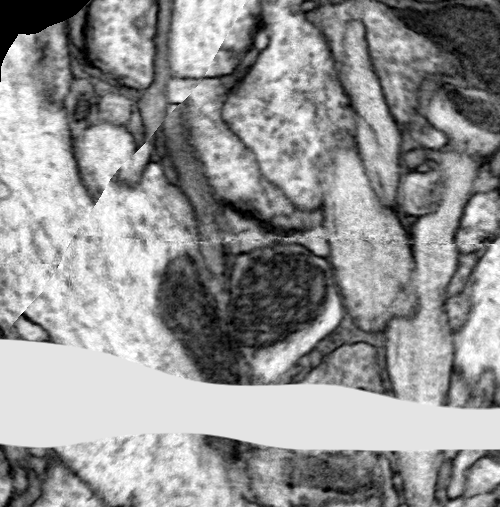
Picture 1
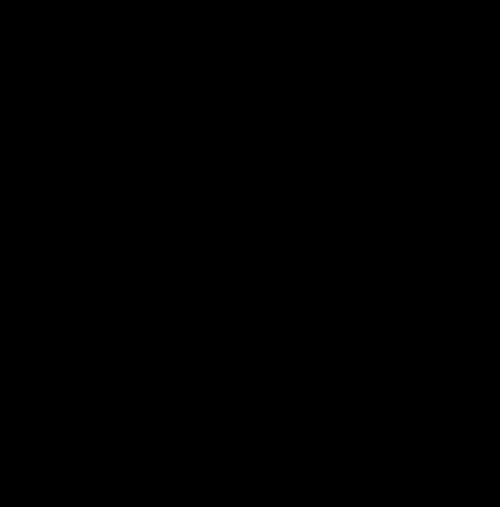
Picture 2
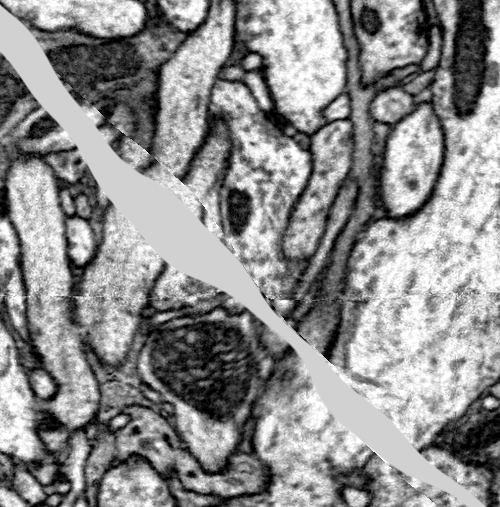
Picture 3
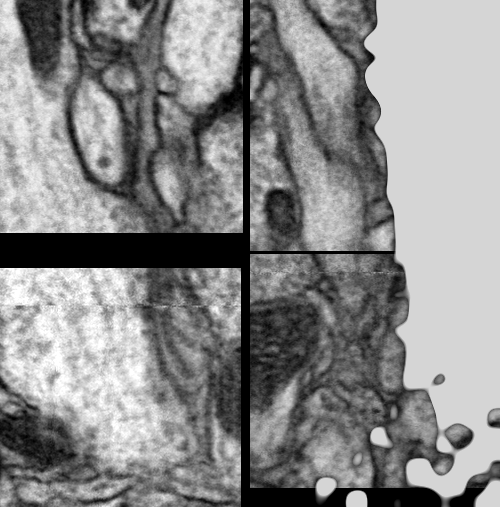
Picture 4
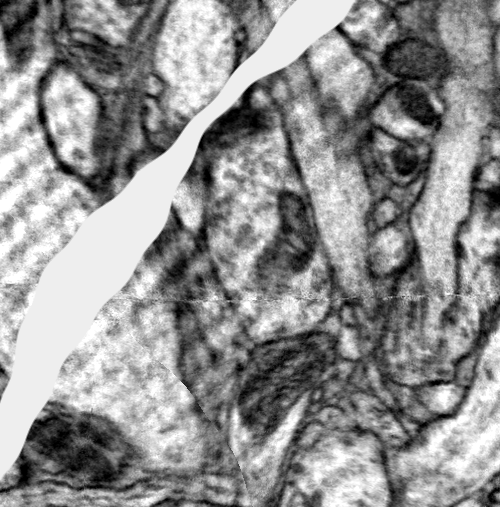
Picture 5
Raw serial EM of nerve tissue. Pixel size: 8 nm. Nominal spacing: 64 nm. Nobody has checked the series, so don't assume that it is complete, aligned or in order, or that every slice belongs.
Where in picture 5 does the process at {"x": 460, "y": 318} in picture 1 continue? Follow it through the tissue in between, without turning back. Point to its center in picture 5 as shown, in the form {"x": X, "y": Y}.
{"x": 441, "y": 400}

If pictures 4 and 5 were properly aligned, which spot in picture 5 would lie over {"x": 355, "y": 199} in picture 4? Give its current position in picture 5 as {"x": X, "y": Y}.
{"x": 363, "y": 198}

